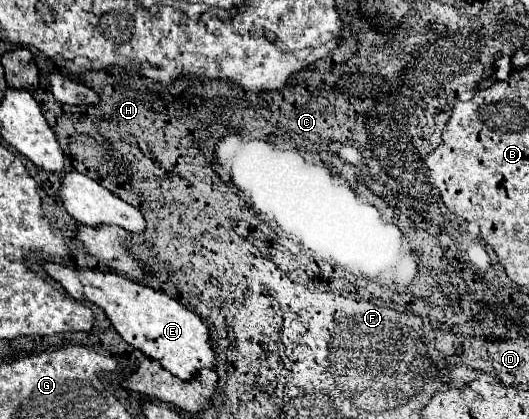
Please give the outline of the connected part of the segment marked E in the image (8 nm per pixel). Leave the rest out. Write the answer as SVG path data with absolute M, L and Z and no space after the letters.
M44 261L42 267L54 281L58 281L66 289L70 297L74 297L76 301L90 301L98 305L106 313L106 317L112 321L118 335L128 345L132 345L134 349L140 349L150 359L158 361L172 375L180 379L190 379L202 367L214 369L216 355L210 345L206 323L196 313L188 311L184 305L180 305L176 299L168 297L166 293L154 291L148 285L136 283L116 273L76 269L76 267L60 265L52 261Z

